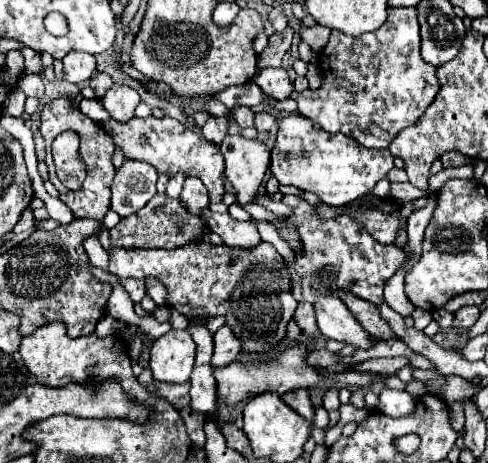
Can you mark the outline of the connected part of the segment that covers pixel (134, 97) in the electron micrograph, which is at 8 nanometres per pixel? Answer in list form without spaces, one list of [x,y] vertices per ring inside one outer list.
[[[114,83],[114,87],[110,87],[106,91],[106,95],[102,97],[104,109],[116,121],[132,119],[134,117],[134,109],[136,109],[138,103],[140,103],[140,95],[132,87],[118,85],[118,83]]]

